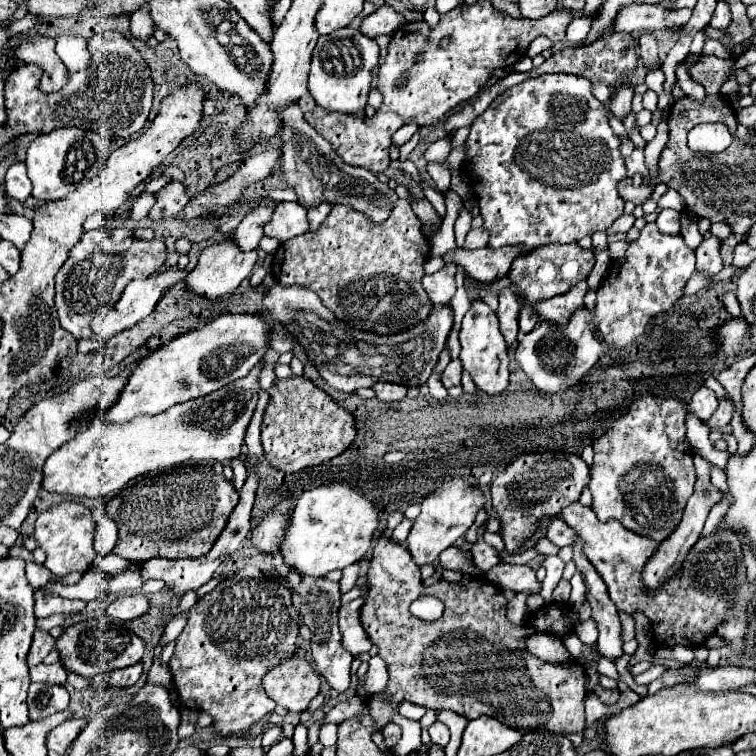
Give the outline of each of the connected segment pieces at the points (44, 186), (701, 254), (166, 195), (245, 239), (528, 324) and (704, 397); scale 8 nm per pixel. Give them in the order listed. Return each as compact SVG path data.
M57 128L49 134L39 134L27 150L27 176L33 182L33 196L37 200L61 200L73 192L83 180L95 176L111 154L111 140L99 132L87 132L83 128Z
M715 236L703 240L697 250L695 250L695 256L697 256L697 264L695 264L695 270L705 274L705 276L717 276L723 268L723 260L719 256L719 246L721 246L721 240L717 240Z
M169 182L165 188L155 192L155 204L149 210L151 220L161 220L165 216L175 216L187 202L189 198L185 196L185 186L179 182Z
M257 206L257 208L253 208L241 220L241 224L233 232L235 244L243 252L255 250L257 244L259 244L259 240L263 238L263 226L267 224L267 220L271 220L271 206Z
M521 308L519 311L519 329L521 332L527 334L535 328L539 322L539 316L535 314L533 308Z
M701 386L701 388L693 394L693 398L691 398L691 402L689 402L689 410L691 410L699 420L703 420L703 422L707 422L707 420L711 418L711 414L715 412L715 408L717 408L717 396L715 396L713 390L709 390L709 388L705 388L705 386Z

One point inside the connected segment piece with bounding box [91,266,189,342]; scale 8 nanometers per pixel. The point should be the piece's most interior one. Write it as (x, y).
(140, 297)

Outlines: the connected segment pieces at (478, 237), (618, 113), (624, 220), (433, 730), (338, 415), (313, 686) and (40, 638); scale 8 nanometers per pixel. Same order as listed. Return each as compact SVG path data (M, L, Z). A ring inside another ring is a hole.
M477 228L477 230L469 230L467 240L465 240L465 248L467 250L477 250L477 248L485 248L489 244L489 236L485 228Z
M623 84L615 90L615 94L609 102L609 110L617 120L623 120L631 112L631 98L633 98L631 84Z
M623 214L623 216L619 216L619 218L613 222L613 226L607 230L607 234L627 232L627 230L633 226L633 222L635 222L635 216L633 216L633 214Z
M435 722L429 726L429 736L431 736L431 742L439 744L439 746L447 746L449 742L449 728L441 722Z
M303 376L275 380L273 388L269 388L269 394L271 394L271 400L269 400L269 406L267 406L265 416L263 416L261 441L266 459L281 472L299 472L307 466L317 466L317 464L341 454L355 438L353 416L347 410L339 408L321 388L313 386L311 380L307 380Z
M293 652L291 658L273 666L263 676L263 688L281 708L289 712L303 712L319 694L321 676L313 670L309 660L303 660L297 652Z
M37 630L35 636L33 636L33 644L29 648L29 654L27 654L27 664L29 668L35 668L37 664L43 662L43 658L55 648L55 640L47 634L47 632L41 632Z

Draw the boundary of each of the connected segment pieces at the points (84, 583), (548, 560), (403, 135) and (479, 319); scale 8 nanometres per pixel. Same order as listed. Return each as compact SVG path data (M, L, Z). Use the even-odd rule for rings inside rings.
M89 568L83 578L77 584L61 584L61 582L49 582L43 586L43 592L51 592L53 596L63 596L63 598L81 598L81 600L91 600L97 598L103 590L113 590L111 586L113 580L103 578L97 568Z
M547 556L540 562L540 566L546 569L546 577L542 582L540 594L547 605L554 602L552 594L556 585L562 578L565 563L558 556Z
M407 124L407 126L401 126L401 128L393 134L393 144L391 144L391 146L401 148L405 142L409 142L409 140L411 140L411 136L413 136L417 130L419 130L419 126L417 126L417 124Z
M475 300L471 302L469 312L463 318L463 326L459 330L459 342L461 342L461 362L463 370L467 370L475 382L475 386L487 394L501 394L509 384L509 356L505 340L499 332L497 314L483 302Z

